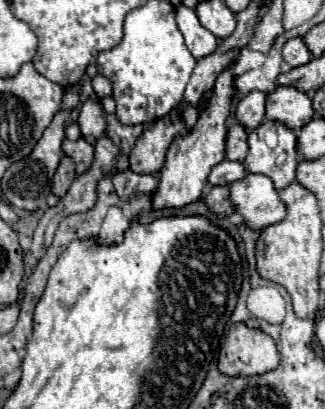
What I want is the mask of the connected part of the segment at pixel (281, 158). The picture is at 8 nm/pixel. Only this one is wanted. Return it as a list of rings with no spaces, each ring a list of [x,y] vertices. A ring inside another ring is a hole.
[[[262,122],[258,128],[248,132],[248,156],[244,160],[244,168],[252,174],[264,174],[274,182],[276,190],[286,188],[296,178],[298,154],[296,154],[296,134],[280,122]]]

